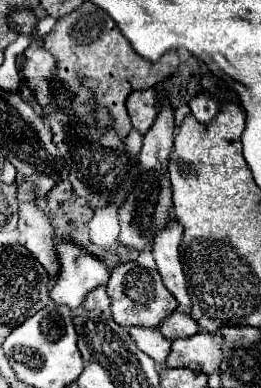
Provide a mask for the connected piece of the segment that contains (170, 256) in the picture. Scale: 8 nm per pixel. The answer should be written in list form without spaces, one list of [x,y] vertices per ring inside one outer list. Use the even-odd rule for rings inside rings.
[[[170,208],[170,226],[166,226],[166,230],[162,230],[158,238],[154,238],[152,254],[170,294],[180,302],[180,306],[190,306],[190,298],[186,292],[186,276],[182,272],[180,252],[178,252],[180,240],[182,240],[182,224],[178,222],[174,210]]]

